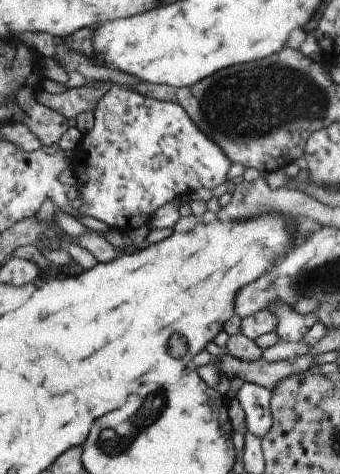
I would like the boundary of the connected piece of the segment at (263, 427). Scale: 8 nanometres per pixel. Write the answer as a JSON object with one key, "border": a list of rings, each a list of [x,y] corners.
{"border":[[[246,383],[238,391],[238,403],[246,413],[246,425],[252,433],[260,435],[262,439],[274,427],[274,413],[272,413],[272,399],[274,391],[262,387],[258,383]]]}

